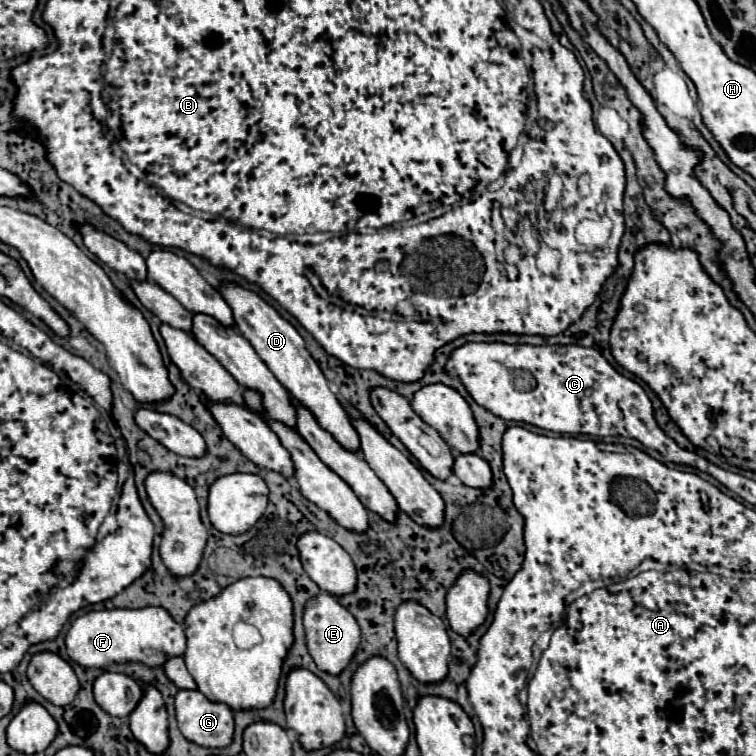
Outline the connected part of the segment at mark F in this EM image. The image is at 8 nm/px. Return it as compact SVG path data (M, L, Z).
M161 606L91 610L71 624L65 636L65 646L69 658L87 668L105 668L113 662L129 660L143 662L147 666L161 666L171 656L183 656L185 632L183 626Z

